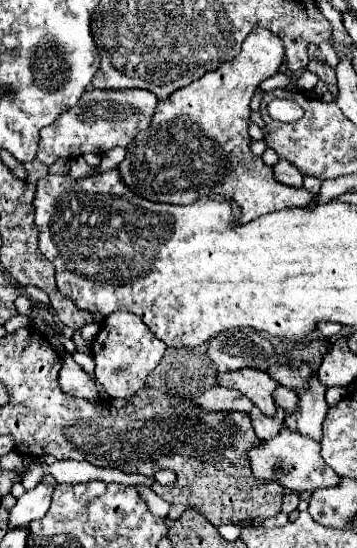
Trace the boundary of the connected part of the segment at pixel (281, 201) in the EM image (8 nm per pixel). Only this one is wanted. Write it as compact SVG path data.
M266 28L250 32L238 58L158 102L150 126L126 146L126 158L118 164L122 182L136 196L166 204L192 204L204 194L226 196L242 210L238 224L284 208L306 206L314 194L278 184L272 168L250 152L250 100L260 82L274 76L282 62L284 46L276 34Z

